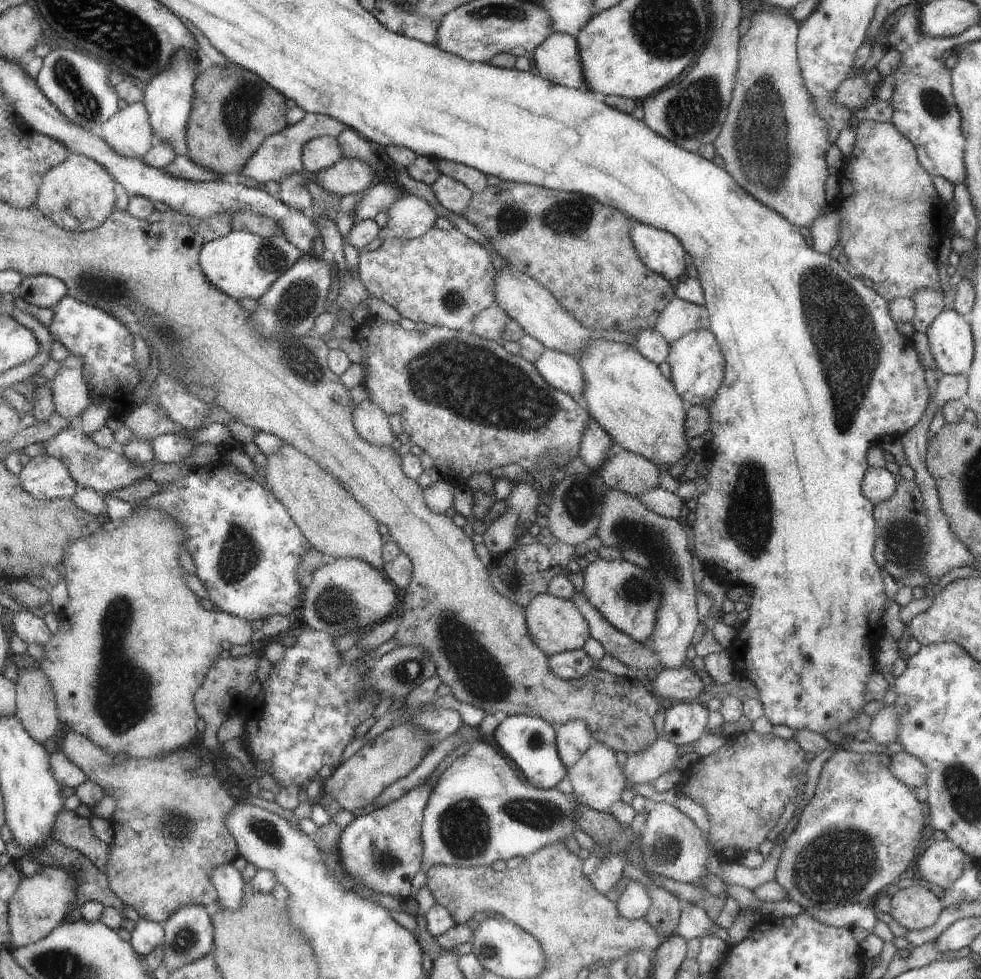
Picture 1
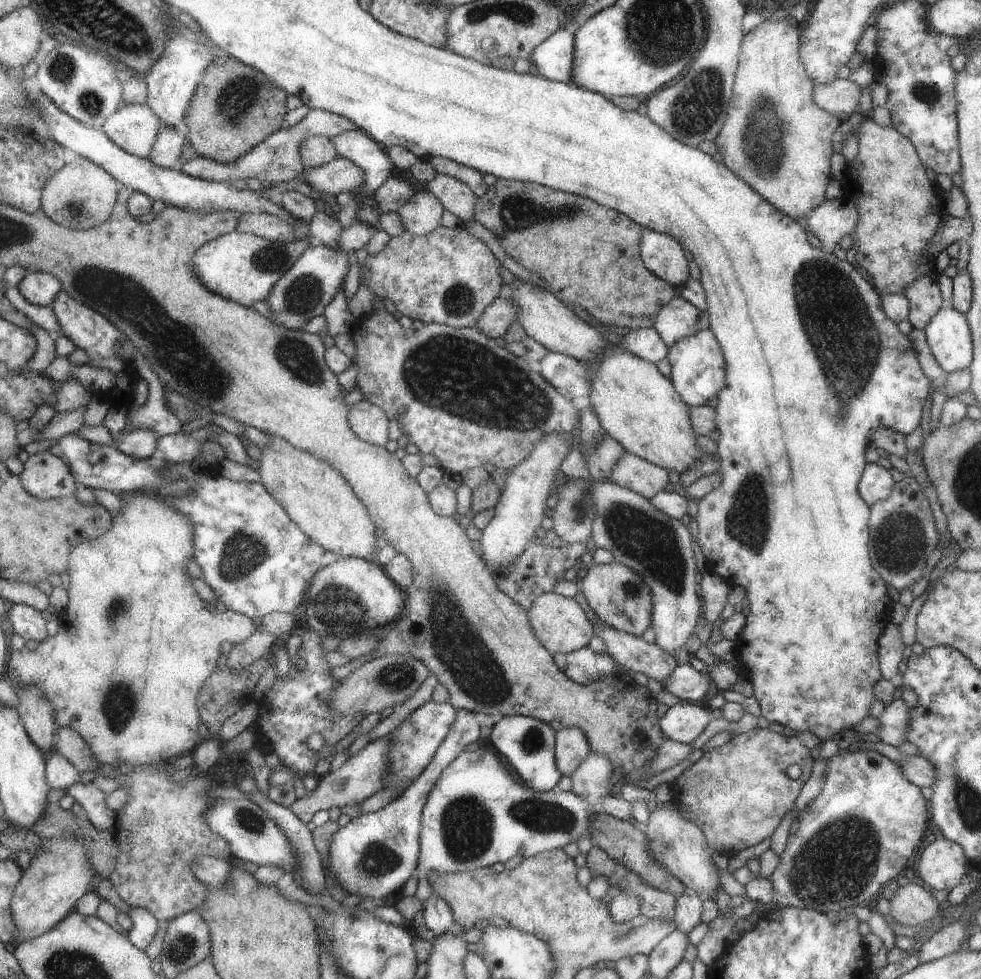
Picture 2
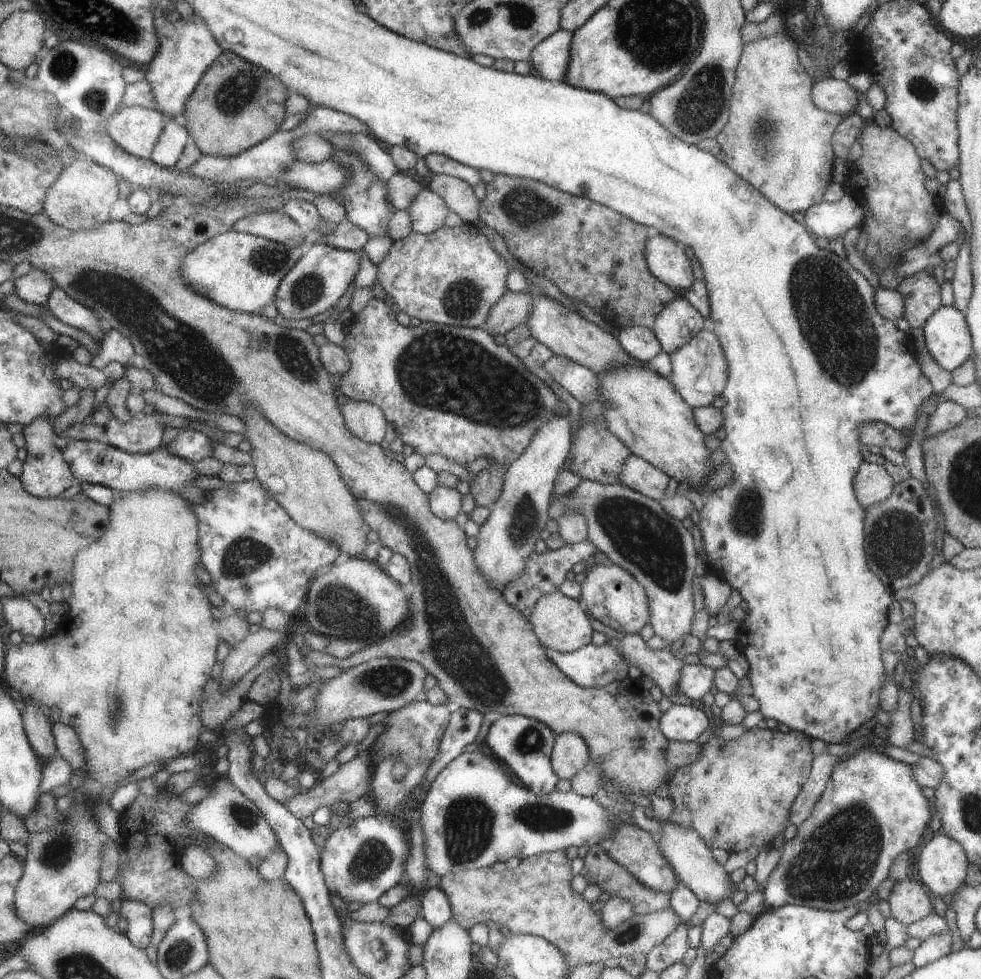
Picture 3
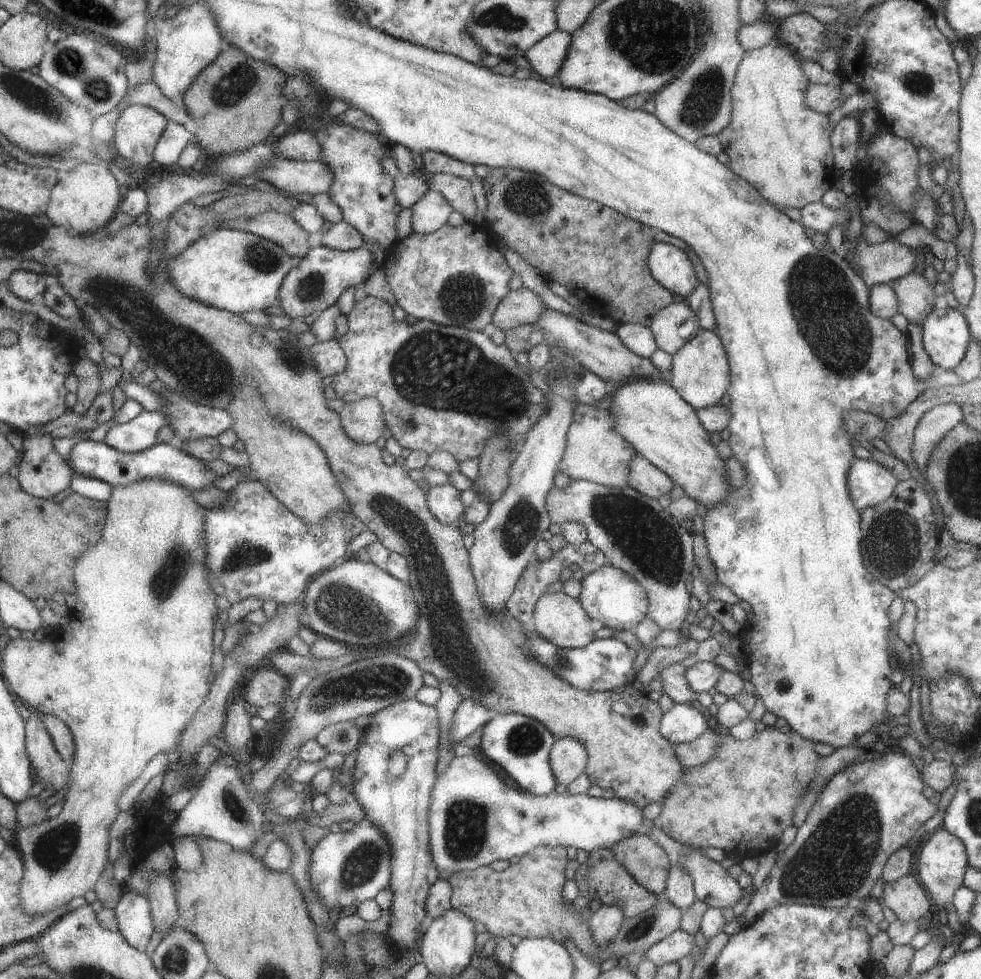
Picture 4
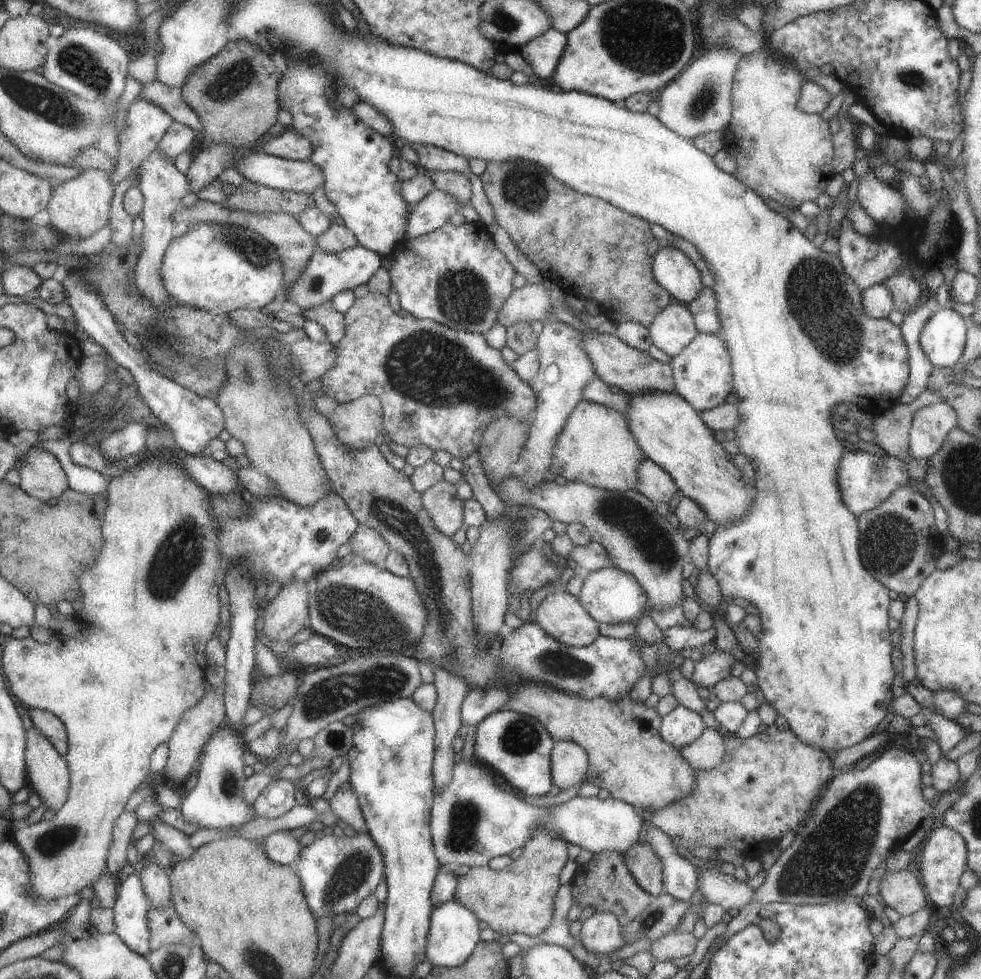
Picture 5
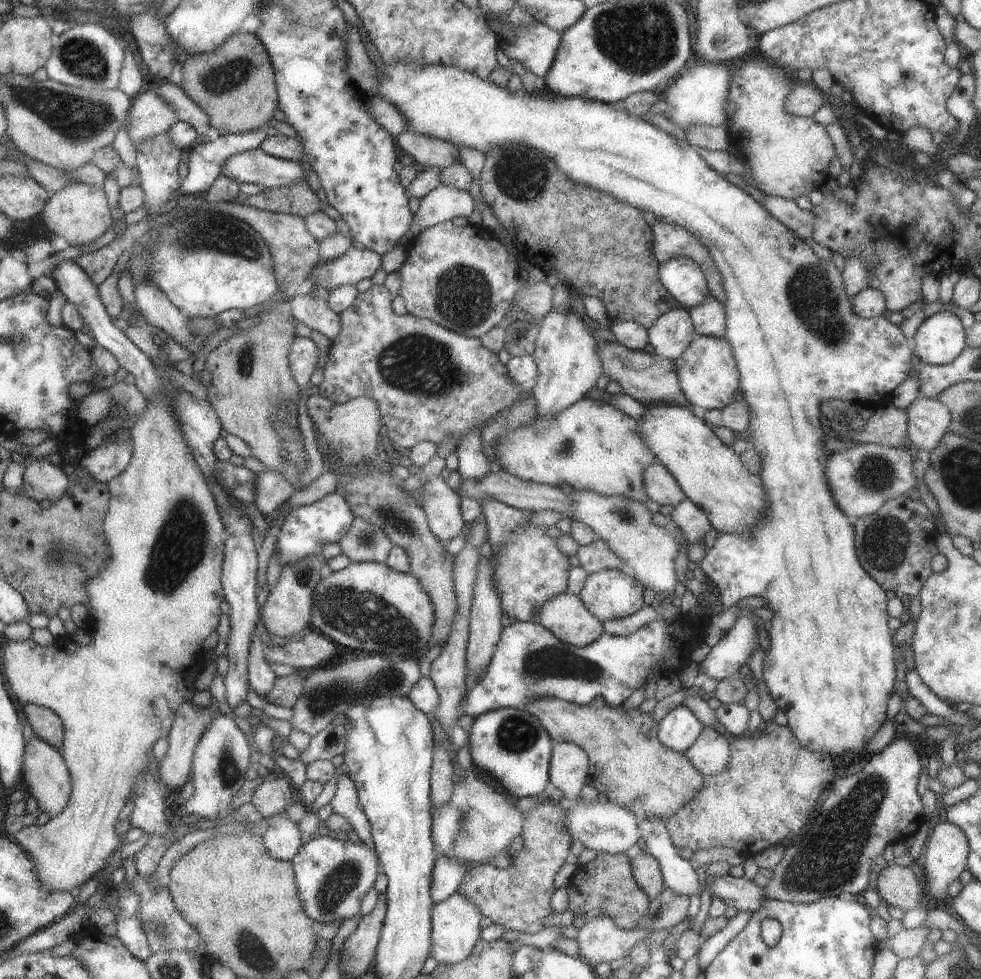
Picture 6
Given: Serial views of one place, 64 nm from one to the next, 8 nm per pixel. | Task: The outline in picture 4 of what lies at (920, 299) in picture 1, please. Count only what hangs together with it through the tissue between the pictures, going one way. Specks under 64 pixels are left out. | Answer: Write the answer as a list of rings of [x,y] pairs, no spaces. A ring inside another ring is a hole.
[[[909,272],[890,283],[897,298],[897,313],[902,314],[909,324],[919,324],[940,304],[933,286],[923,274]]]

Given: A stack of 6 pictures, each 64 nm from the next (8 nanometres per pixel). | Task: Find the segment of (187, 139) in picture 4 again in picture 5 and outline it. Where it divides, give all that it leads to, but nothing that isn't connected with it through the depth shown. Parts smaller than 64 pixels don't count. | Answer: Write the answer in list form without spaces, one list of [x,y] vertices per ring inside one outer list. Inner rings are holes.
[[[174,122],[156,150],[160,153],[161,157],[175,161],[175,158],[181,152],[195,149],[199,145],[199,140],[199,134],[195,133],[193,128]]]

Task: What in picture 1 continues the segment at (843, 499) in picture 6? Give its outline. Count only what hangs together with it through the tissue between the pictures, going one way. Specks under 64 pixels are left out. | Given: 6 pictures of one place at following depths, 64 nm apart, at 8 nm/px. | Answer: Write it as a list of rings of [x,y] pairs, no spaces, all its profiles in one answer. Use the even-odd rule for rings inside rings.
[[[869,467],[861,480],[860,490],[869,503],[875,507],[893,495],[896,484],[896,478],[885,468]]]

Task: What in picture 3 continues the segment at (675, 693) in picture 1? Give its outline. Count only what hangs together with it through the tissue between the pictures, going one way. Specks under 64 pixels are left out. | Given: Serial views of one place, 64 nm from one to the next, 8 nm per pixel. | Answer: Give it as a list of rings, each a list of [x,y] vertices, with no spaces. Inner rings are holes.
[[[701,664],[684,665],[678,671],[674,690],[689,700],[700,700],[713,686],[714,670]]]

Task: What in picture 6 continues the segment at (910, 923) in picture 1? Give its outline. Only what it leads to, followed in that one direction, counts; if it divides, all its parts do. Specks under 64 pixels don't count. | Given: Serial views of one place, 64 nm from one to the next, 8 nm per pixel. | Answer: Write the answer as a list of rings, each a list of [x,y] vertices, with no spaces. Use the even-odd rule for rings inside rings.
[[[887,862],[886,866],[872,876],[876,880],[876,892],[881,904],[903,911],[916,908],[921,900],[922,891],[911,867]]]

